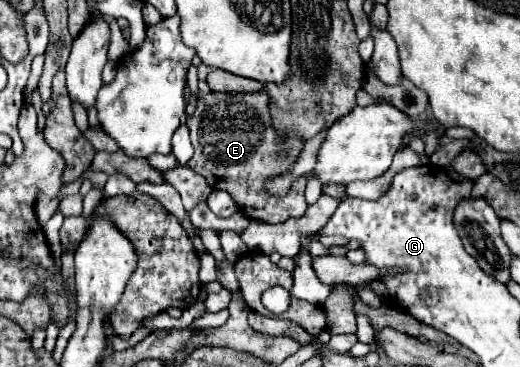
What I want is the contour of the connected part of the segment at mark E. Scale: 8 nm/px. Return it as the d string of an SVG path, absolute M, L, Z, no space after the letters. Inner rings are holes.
M265 91L241 95L233 93L199 95L197 111L187 121L191 131L191 143L195 147L189 167L193 167L193 171L197 171L199 175L205 175L205 179L209 179L209 185L213 189L225 189L237 201L237 205L247 217L265 223L283 223L285 219L301 217L307 211L307 203L303 197L307 179L301 177L297 183L293 183L285 199L273 199L271 195L265 195L263 185L265 179L269 179L269 175L279 175L281 171L287 171L291 167L293 159L297 159L297 155L301 153L303 143L299 137L275 135L275 131L271 129L267 103L269 97ZM273 147L281 149L273 151ZM279 151L281 161L277 155ZM283 151L287 151L285 157Z

